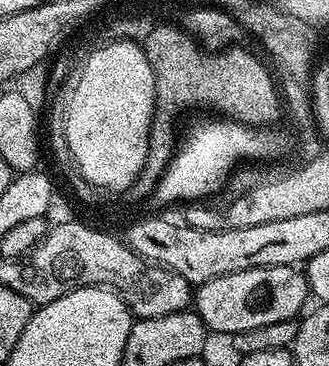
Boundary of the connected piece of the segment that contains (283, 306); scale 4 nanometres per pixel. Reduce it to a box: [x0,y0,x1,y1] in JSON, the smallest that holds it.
[195,266,311,336]

